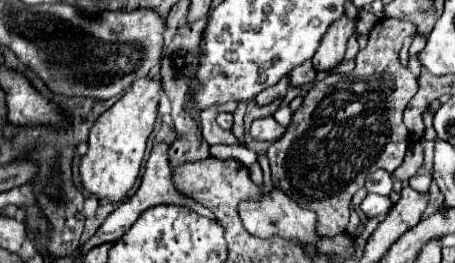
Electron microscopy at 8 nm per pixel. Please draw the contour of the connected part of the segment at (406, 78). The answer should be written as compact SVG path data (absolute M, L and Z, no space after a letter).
M382 19L378 25L374 25L368 45L356 55L354 71L348 75L328 75L316 83L306 93L302 107L292 115L292 123L286 135L268 147L272 183L282 187L282 191L298 201L298 205L318 215L318 237L336 237L338 233L344 233L350 217L350 199L360 187L364 187L366 177L376 169L394 173L406 155L410 137L402 121L402 113L418 91L418 79L410 73L410 69L400 65L398 53L404 39L412 35L416 35L414 25L400 19Z

